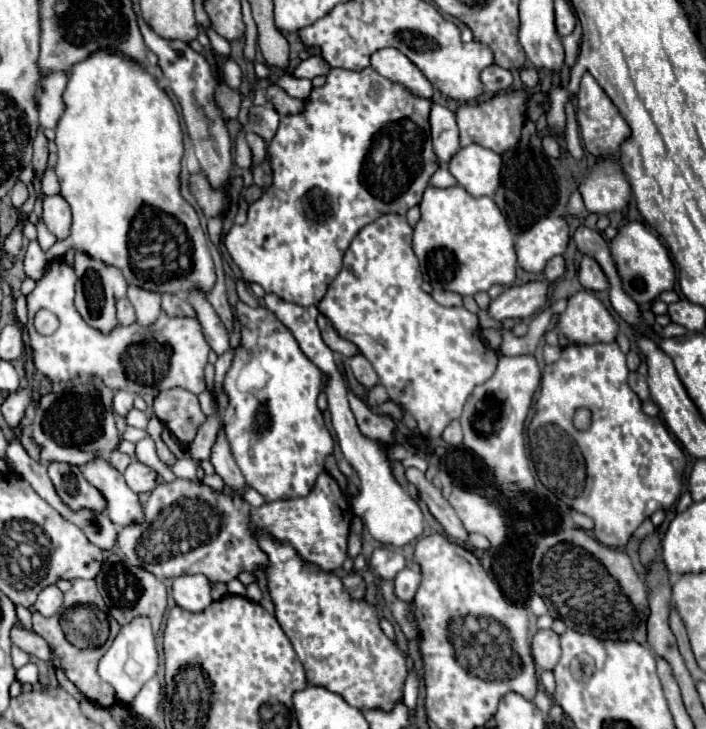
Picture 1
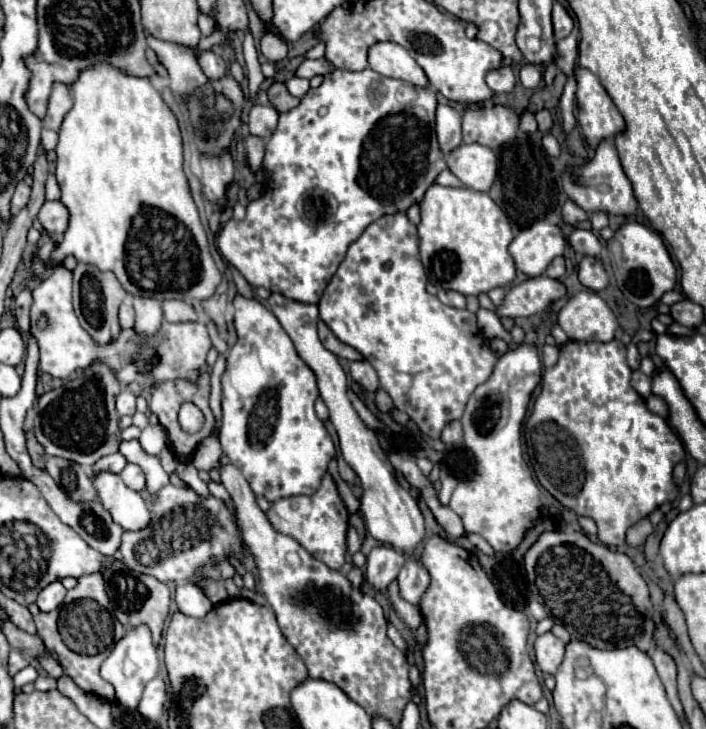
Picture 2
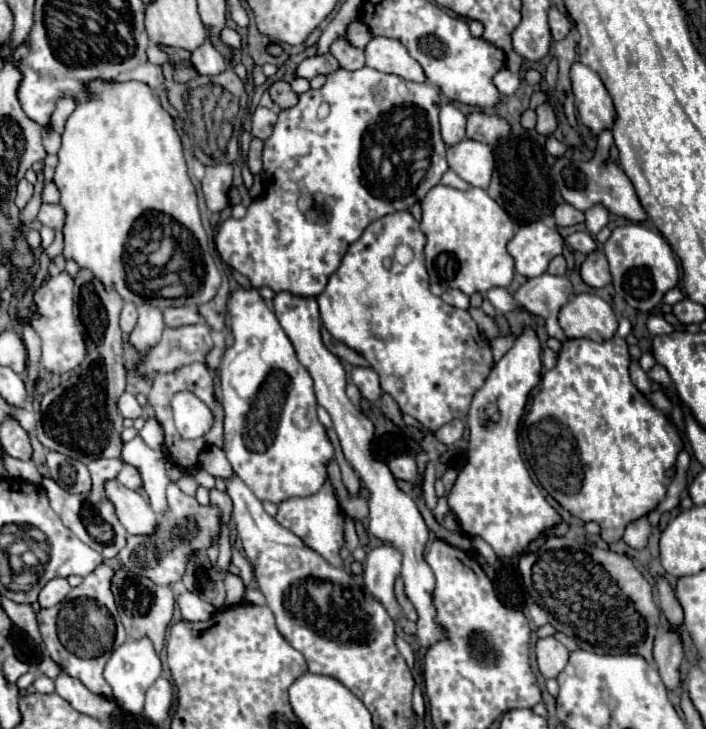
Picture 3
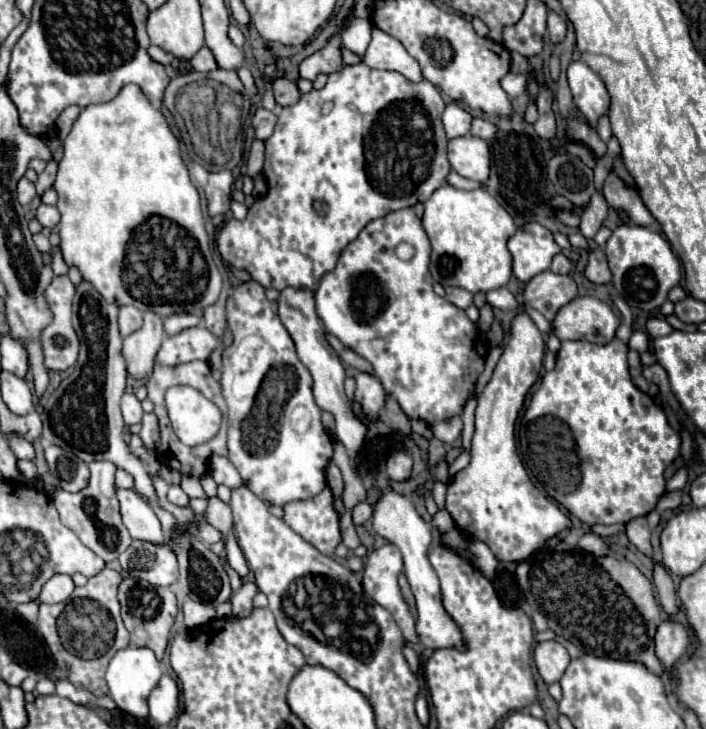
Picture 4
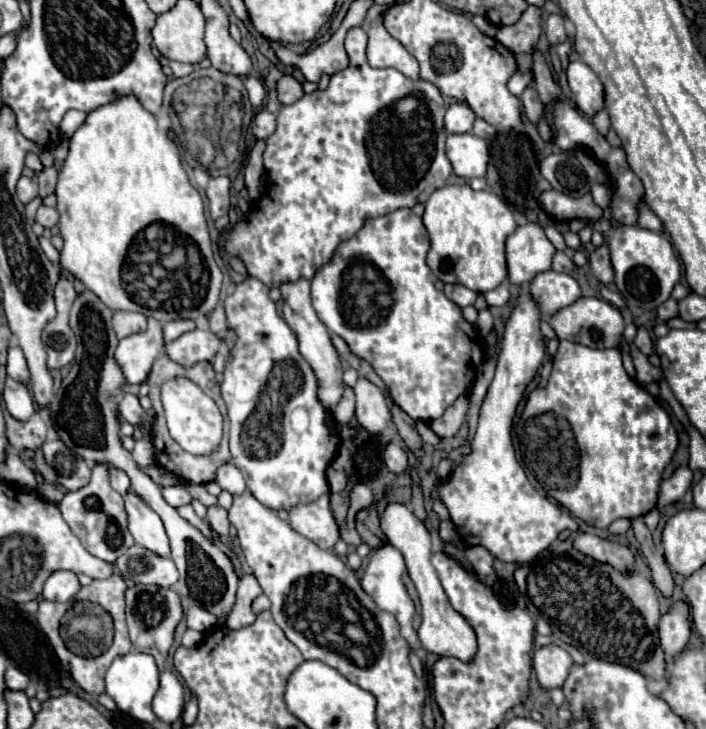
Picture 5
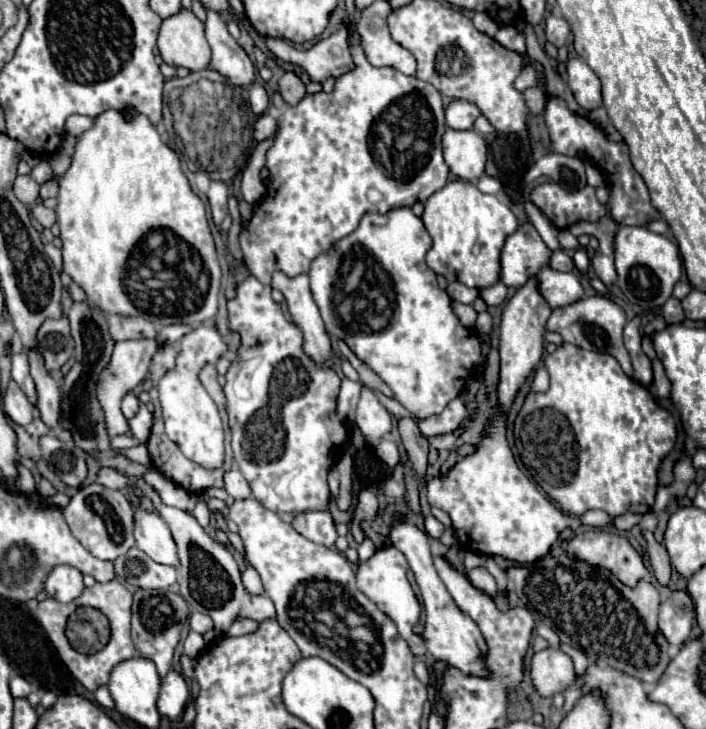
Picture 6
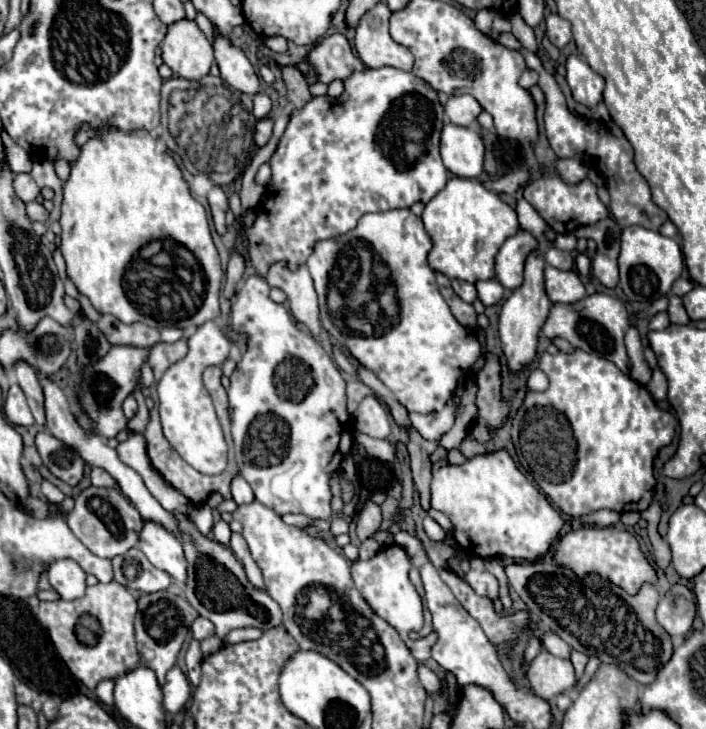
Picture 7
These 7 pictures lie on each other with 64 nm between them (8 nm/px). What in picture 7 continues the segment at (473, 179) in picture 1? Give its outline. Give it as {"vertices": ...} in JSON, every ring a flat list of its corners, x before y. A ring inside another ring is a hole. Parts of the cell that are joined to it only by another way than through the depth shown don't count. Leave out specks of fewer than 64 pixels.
{"vertices":[[444,124,440,136,444,166,462,178,478,178,484,162,484,142,474,128]]}

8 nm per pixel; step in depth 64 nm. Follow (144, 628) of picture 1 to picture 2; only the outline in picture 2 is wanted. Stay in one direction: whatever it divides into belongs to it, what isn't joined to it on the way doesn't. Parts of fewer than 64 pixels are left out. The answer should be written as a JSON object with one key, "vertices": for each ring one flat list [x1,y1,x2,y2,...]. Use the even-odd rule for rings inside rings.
{"vertices":[[138,626,138,628,130,630,120,642,116,642,112,646,112,652,104,660,104,664,100,668,100,674,102,674,104,680,108,680,114,686,116,700,124,708,134,710,140,704,142,690,158,674,158,668,160,668,160,662,158,662,158,654,156,654,156,648,154,648,152,638,150,638,150,630,146,626]]}

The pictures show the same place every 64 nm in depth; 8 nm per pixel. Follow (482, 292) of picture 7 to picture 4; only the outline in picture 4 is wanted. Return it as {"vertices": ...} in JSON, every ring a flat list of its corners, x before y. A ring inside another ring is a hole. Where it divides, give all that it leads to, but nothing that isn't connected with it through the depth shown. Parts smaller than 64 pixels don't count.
{"vertices":[[506,286,486,292,486,300,488,300,488,304,492,308,500,308,500,310,512,310,512,308,516,308,516,300,514,300,514,296,510,294,510,290]]}

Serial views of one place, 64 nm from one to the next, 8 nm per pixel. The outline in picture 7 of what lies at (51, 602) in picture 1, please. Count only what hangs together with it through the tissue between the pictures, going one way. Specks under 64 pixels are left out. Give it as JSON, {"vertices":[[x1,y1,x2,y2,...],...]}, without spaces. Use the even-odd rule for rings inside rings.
{"vertices":[[74,560,52,562,48,568,48,578,62,600,76,600,84,596,86,572]]}

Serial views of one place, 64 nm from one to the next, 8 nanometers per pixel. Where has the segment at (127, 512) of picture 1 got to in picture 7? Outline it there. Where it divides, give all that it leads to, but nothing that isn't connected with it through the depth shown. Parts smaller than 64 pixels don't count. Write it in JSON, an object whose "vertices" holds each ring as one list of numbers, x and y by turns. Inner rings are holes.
{"vertices":[[144,522,144,530,140,534,138,548,146,554,146,558,160,570,168,572,176,582,184,584,186,580,186,556,182,542,176,540,168,530,160,528,160,524]]}

